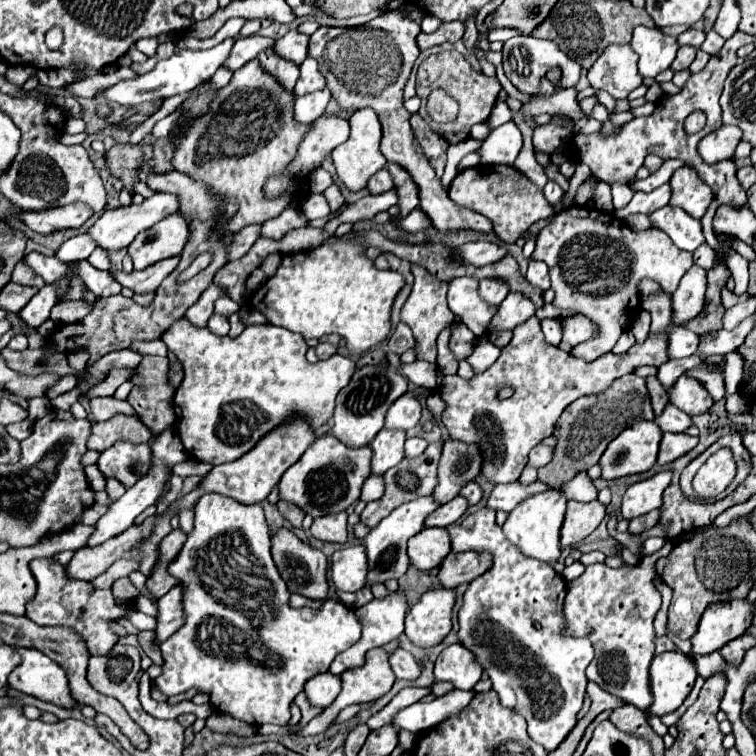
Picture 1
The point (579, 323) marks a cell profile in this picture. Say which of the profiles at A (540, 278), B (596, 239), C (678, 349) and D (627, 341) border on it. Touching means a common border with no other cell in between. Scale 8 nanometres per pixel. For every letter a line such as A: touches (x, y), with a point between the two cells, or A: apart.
A: apart
B: touches (590, 321)
C: apart
D: apart

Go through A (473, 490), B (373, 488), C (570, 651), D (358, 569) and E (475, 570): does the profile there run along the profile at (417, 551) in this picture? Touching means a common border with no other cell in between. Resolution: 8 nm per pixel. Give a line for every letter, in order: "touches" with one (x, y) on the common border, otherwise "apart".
A: apart
B: apart
C: touches (450, 538)
D: apart
E: touches (444, 559)

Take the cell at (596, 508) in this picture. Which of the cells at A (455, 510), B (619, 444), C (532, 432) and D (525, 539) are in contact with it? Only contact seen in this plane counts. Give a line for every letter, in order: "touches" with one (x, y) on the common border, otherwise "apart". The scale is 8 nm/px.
A: apart
B: apart
C: apart
D: touches (562, 523)

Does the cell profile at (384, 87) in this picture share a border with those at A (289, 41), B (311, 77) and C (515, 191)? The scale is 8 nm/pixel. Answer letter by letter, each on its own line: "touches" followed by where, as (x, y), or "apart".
A: touches (308, 44)
B: touches (318, 68)
C: touches (470, 209)

